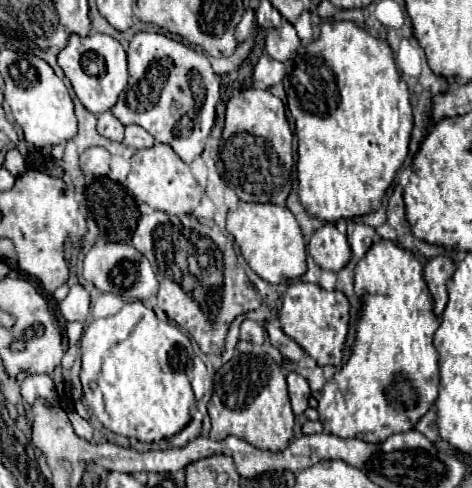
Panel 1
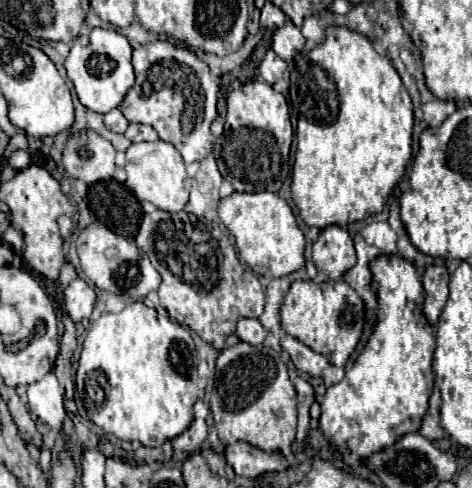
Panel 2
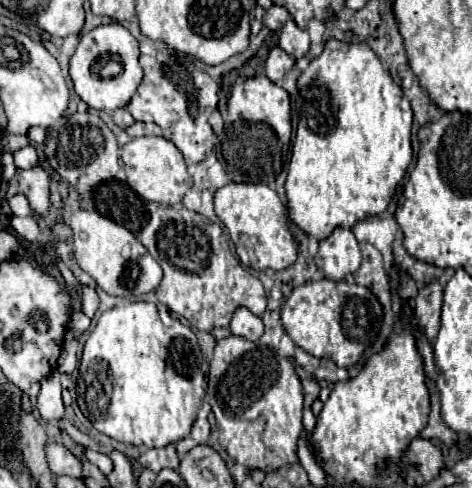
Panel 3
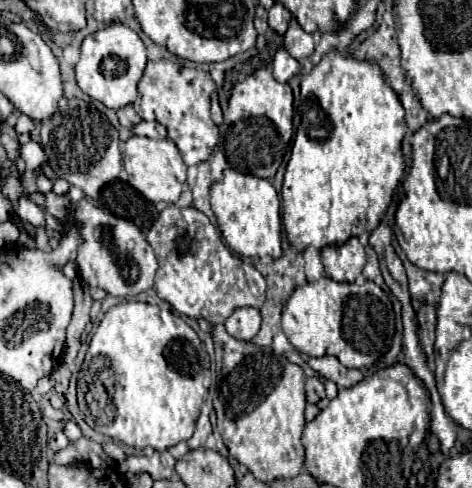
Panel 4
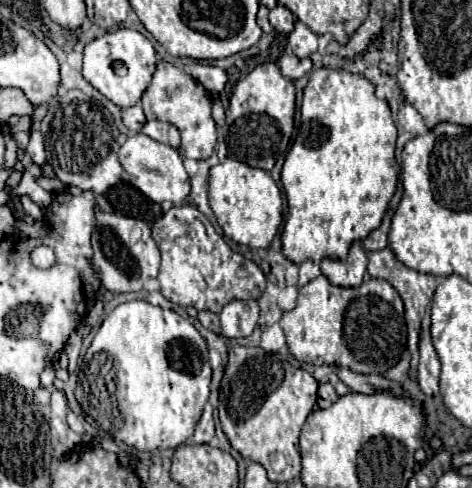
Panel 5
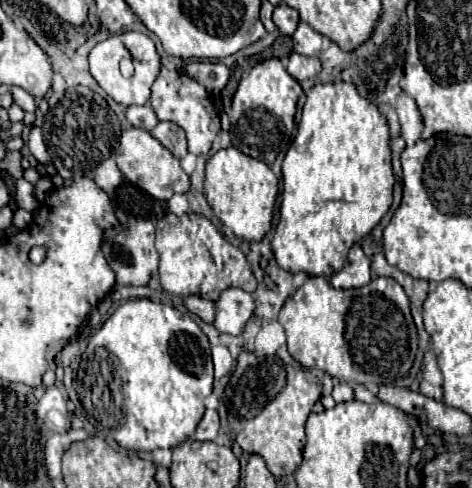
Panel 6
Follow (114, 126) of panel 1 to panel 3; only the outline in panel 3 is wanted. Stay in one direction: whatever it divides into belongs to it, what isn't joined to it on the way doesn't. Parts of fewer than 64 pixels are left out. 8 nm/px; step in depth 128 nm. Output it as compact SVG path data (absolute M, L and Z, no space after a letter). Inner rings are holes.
M118 108L118 110L114 110L112 118L114 118L114 124L118 124L120 128L128 128L128 126L134 124L134 120L132 120L132 116L126 112L126 108Z

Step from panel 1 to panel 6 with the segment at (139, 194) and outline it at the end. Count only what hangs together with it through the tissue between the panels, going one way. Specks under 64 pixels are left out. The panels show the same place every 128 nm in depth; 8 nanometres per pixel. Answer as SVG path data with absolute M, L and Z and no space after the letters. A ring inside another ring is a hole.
M128 128L120 138L120 148L116 152L116 164L122 170L124 180L140 186L156 200L170 200L174 194L186 194L190 190L190 178L182 170L180 160L176 160L148 130Z

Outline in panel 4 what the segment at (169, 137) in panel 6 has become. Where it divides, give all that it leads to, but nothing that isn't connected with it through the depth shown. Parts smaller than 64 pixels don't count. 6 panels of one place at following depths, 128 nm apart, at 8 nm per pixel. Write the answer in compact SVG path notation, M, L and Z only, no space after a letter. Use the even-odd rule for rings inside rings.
M140 122L136 128L132 128L132 134L136 136L148 136L148 138L166 138L166 128L158 122Z

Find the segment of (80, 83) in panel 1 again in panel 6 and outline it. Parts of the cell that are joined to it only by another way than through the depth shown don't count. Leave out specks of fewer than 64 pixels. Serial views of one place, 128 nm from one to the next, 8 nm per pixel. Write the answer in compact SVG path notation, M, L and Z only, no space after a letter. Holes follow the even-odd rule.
M124 32L124 34L114 34L108 40L98 42L90 54L88 54L88 62L90 62L90 74L94 76L94 80L100 84L100 88L114 98L118 104L122 106L132 106L132 104L146 104L150 100L150 86L154 84L158 70L160 70L160 56L156 52L154 42L142 34L142 32ZM130 56L134 62L134 76L132 78L124 78L118 70L118 62L120 58Z

